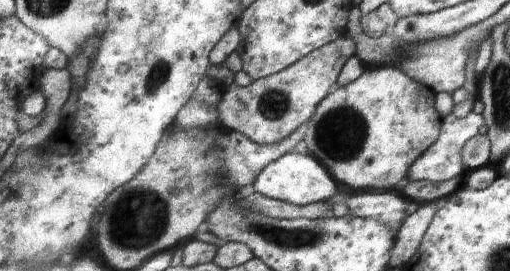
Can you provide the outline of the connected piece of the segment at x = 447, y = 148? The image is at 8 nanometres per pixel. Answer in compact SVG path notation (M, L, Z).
M473 111L469 112L465 118L457 118L451 113L444 119L441 126L440 136L437 141L413 162L412 169L409 170L408 179L410 181L425 180L425 182L438 183L448 181L450 178L462 175L464 169L463 150L469 138L473 138L479 132L484 122L484 115L477 114Z

